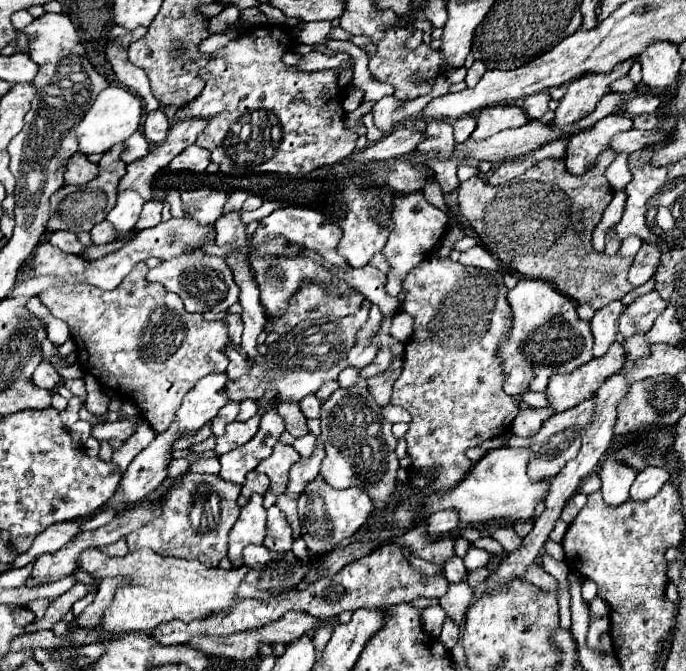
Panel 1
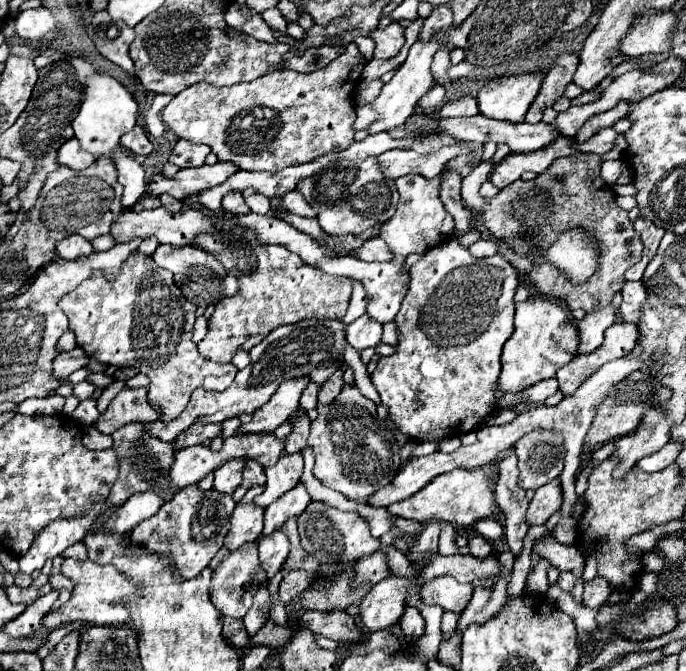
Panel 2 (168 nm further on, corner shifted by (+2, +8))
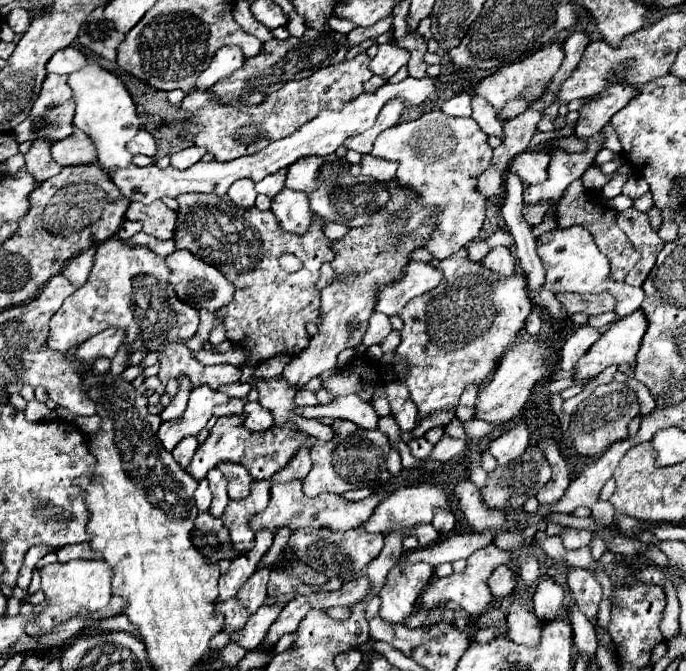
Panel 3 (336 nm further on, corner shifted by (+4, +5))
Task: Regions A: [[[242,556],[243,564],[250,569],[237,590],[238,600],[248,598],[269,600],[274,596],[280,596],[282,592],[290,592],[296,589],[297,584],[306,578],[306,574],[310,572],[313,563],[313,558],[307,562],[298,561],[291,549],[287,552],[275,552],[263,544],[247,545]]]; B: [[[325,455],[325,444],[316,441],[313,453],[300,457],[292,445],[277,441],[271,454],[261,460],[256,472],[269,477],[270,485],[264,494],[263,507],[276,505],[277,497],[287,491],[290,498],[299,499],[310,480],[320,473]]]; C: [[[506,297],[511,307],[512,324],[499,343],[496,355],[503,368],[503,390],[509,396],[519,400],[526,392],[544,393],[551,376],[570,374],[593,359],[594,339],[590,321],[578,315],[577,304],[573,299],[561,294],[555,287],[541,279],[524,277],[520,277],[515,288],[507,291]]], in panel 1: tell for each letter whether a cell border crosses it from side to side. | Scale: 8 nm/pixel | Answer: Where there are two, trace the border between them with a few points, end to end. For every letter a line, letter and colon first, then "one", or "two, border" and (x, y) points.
A: one
B: two, border (300, 457), (289, 470), (286, 490)
C: one

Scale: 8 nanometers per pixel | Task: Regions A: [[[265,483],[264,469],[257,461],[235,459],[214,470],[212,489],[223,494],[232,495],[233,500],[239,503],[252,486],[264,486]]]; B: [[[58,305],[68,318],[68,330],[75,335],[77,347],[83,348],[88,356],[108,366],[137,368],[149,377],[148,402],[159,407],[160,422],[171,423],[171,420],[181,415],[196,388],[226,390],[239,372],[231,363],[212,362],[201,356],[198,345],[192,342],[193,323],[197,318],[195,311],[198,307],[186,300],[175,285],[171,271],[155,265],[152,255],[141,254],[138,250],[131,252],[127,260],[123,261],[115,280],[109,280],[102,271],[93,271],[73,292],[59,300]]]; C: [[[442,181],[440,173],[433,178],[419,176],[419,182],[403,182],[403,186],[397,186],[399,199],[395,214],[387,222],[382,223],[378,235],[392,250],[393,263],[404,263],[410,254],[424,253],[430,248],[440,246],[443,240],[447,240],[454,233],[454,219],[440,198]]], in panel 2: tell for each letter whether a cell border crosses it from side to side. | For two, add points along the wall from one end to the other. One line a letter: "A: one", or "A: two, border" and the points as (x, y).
A: two, border (245, 461), (242, 467), (240, 484), (232, 494)
B: one
C: one

